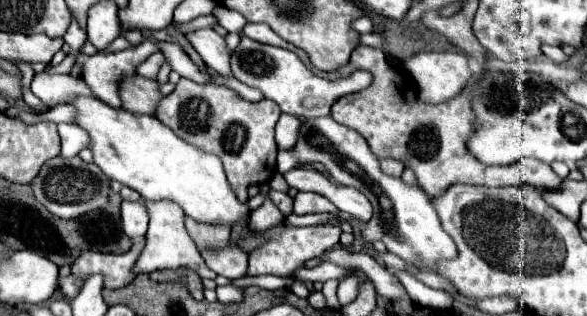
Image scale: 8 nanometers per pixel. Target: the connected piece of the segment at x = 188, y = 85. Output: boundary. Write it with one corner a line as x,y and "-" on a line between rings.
179,79
175,91
163,97
155,109
155,117
171,127
179,139
221,159
227,181
243,203
249,199
247,189
251,185
267,183
277,171
277,143
273,127
279,121
279,115
281,111
275,101
263,99
251,103
225,85
195,83
191,79

